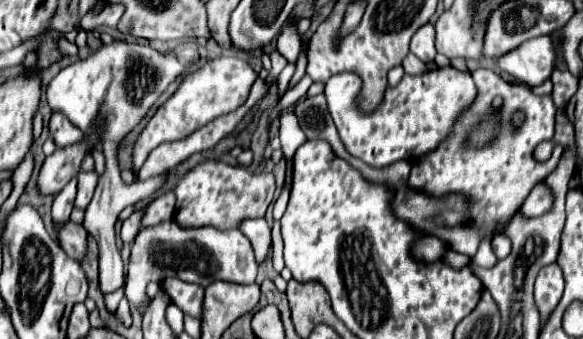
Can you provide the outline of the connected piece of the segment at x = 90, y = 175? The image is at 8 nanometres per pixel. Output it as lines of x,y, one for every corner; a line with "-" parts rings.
91,170
91,172
79,172
79,190
77,190
77,200
75,200
75,206
77,208
87,208
91,198
93,198
93,192
95,192
95,186
97,186
97,172

